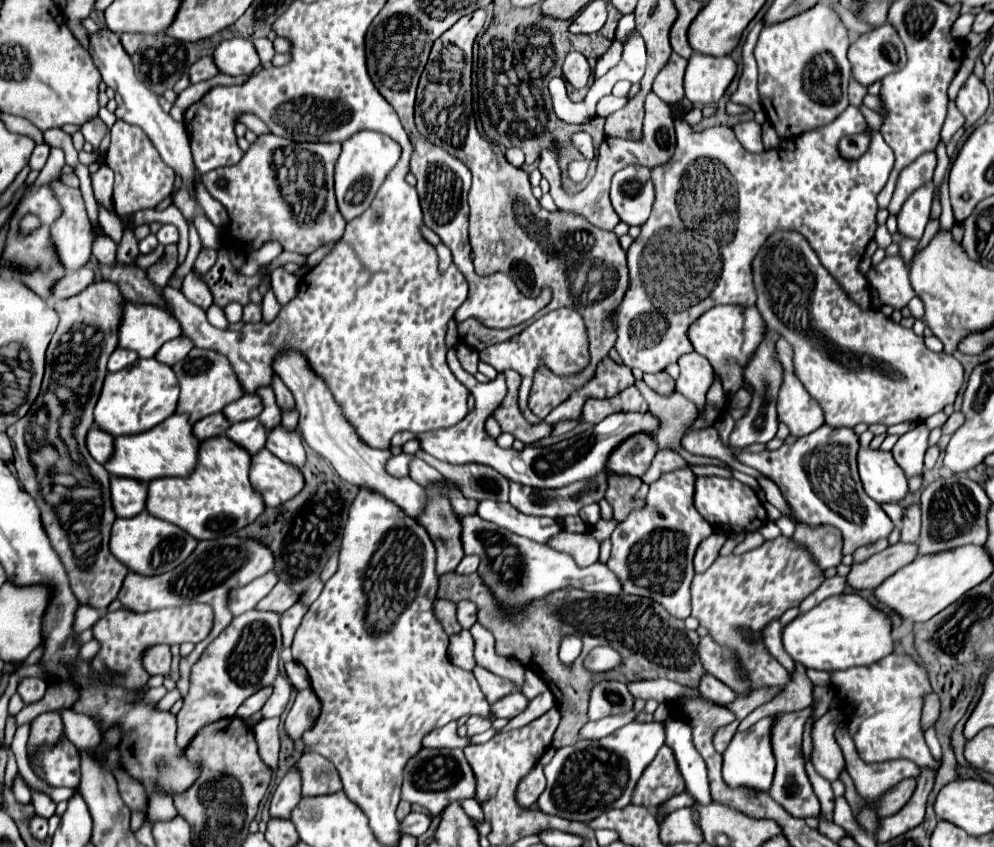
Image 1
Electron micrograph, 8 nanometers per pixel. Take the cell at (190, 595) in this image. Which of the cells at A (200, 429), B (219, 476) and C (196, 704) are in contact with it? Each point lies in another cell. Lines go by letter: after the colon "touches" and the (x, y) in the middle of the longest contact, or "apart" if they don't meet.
A: apart
B: touches (216, 537)
C: touches (201, 655)

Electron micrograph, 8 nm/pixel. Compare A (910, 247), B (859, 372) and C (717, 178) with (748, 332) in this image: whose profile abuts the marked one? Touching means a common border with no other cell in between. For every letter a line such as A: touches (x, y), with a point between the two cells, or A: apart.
A: apart
B: touches (761, 316)
C: touches (706, 311)

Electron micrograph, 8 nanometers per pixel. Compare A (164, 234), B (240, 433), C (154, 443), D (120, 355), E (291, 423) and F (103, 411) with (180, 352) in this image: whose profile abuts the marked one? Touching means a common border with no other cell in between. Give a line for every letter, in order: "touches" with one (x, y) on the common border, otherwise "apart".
A: apart
B: apart
C: apart
D: apart
E: apart
F: touches (162, 363)

